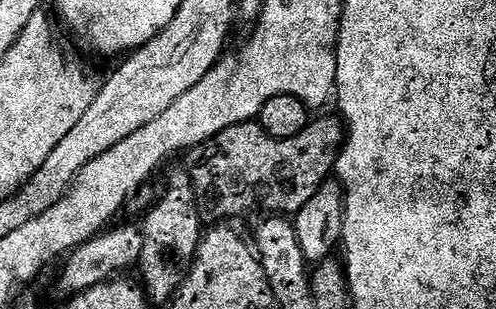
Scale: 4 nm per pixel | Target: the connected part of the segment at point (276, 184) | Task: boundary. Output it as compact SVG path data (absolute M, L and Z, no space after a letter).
M330 115L323 119L315 118L304 130L296 133L296 137L287 139L272 137L256 121L232 125L211 139L201 150L189 152L188 170L199 208L207 220L214 219L210 221L234 221L230 219L238 219L257 207L263 207L266 213L293 217L300 209L304 209L304 205L308 205L308 201L312 201L316 189L320 189L320 185L331 178L345 141L346 128L343 120L338 117L333 119Z

